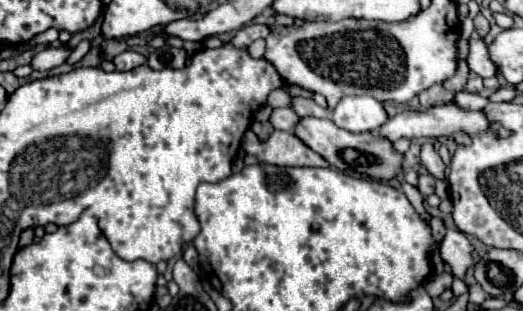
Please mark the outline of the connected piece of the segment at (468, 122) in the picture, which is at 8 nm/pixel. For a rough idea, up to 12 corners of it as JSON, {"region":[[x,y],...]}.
{"region":[[454,103],[402,111],[376,137],[476,135],[490,127],[482,111]]}

